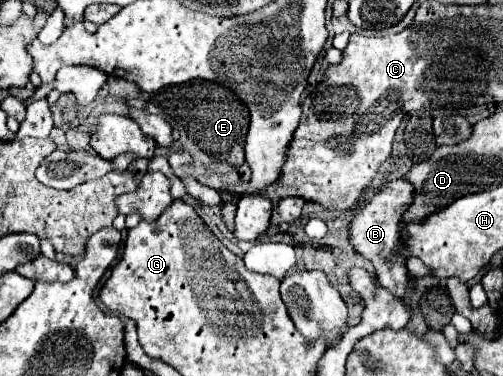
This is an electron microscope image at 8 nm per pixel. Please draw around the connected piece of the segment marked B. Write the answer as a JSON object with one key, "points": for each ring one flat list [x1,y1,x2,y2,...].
{"points":[[393,178,385,184,379,186,379,192,369,198,369,202,359,210,359,214,353,218,349,224,349,242,351,246,365,256,377,270,379,284,387,284,387,290,391,290,397,296,405,296,409,292,409,274,405,268,405,258,399,254,399,224,403,218,403,212,413,204,413,194,415,188,409,184,409,180,403,178]]}

